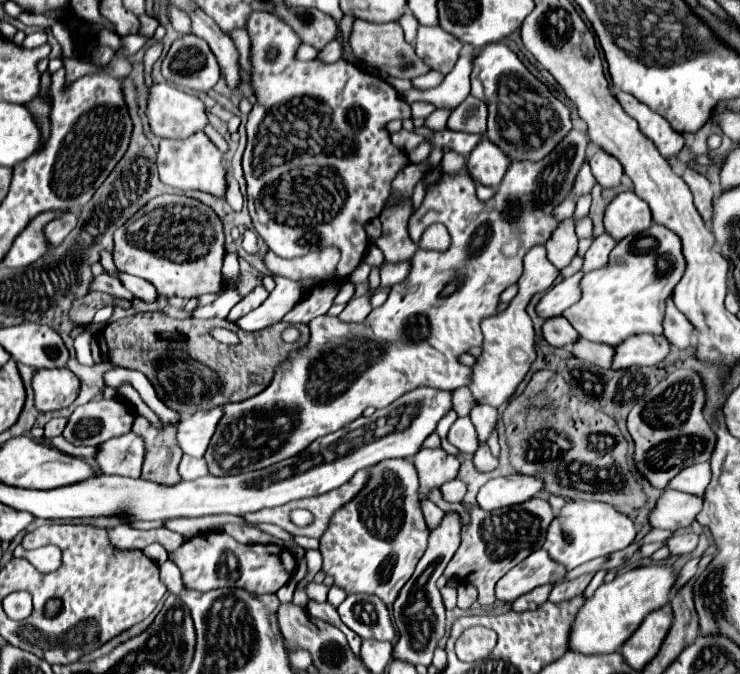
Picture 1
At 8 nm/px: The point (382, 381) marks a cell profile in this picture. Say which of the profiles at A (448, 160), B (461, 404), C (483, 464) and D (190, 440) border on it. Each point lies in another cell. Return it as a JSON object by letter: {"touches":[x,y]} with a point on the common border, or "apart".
{"A":{"touches":[453,174]},"B":{"touches":[459,387]},"C":"apart","D":{"touches":[214,431]}}

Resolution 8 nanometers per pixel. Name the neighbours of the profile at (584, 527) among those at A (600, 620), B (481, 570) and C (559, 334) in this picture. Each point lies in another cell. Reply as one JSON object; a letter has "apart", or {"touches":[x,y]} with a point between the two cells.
{"A":"apart","B":{"touches":[548,526]},"C":"apart"}

